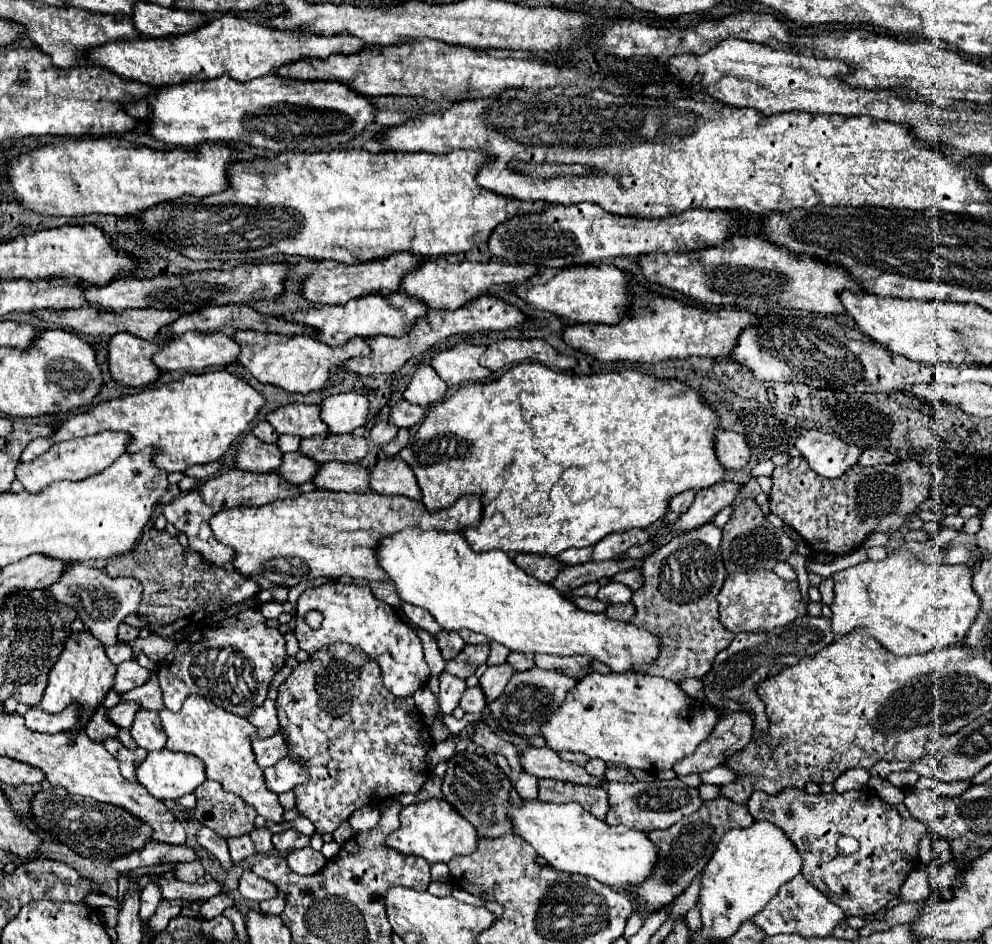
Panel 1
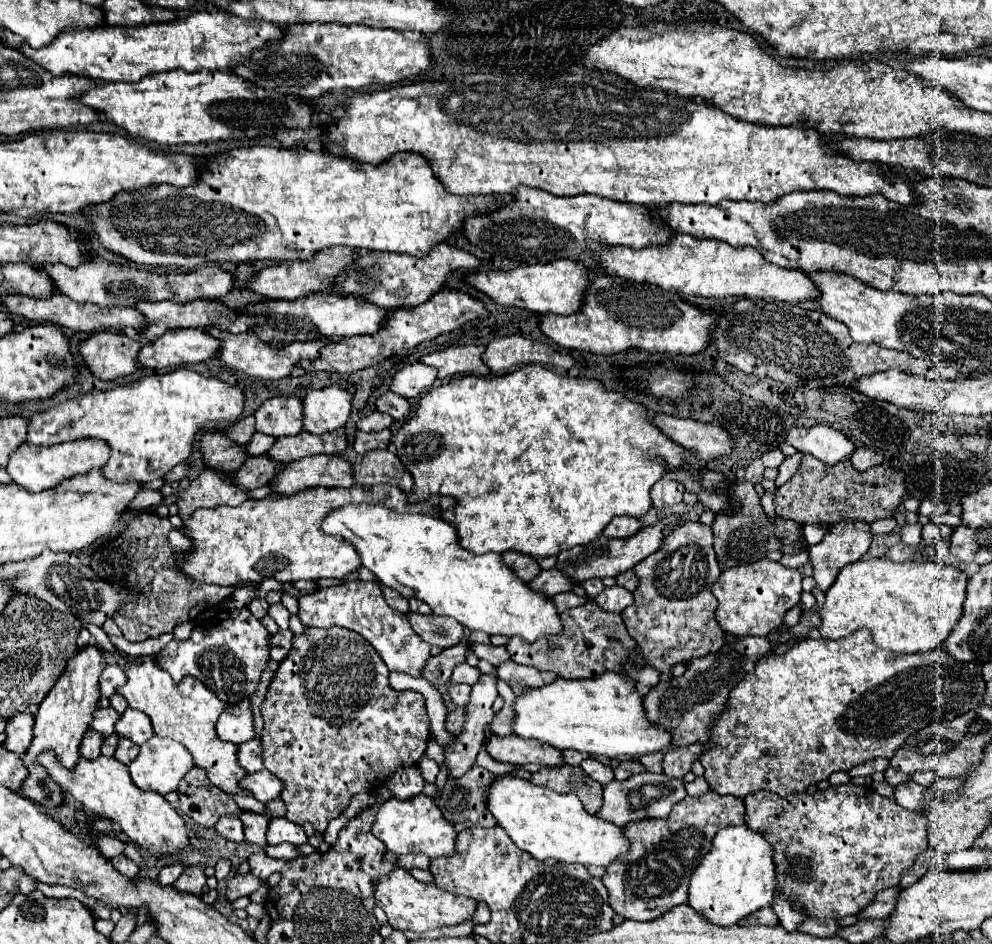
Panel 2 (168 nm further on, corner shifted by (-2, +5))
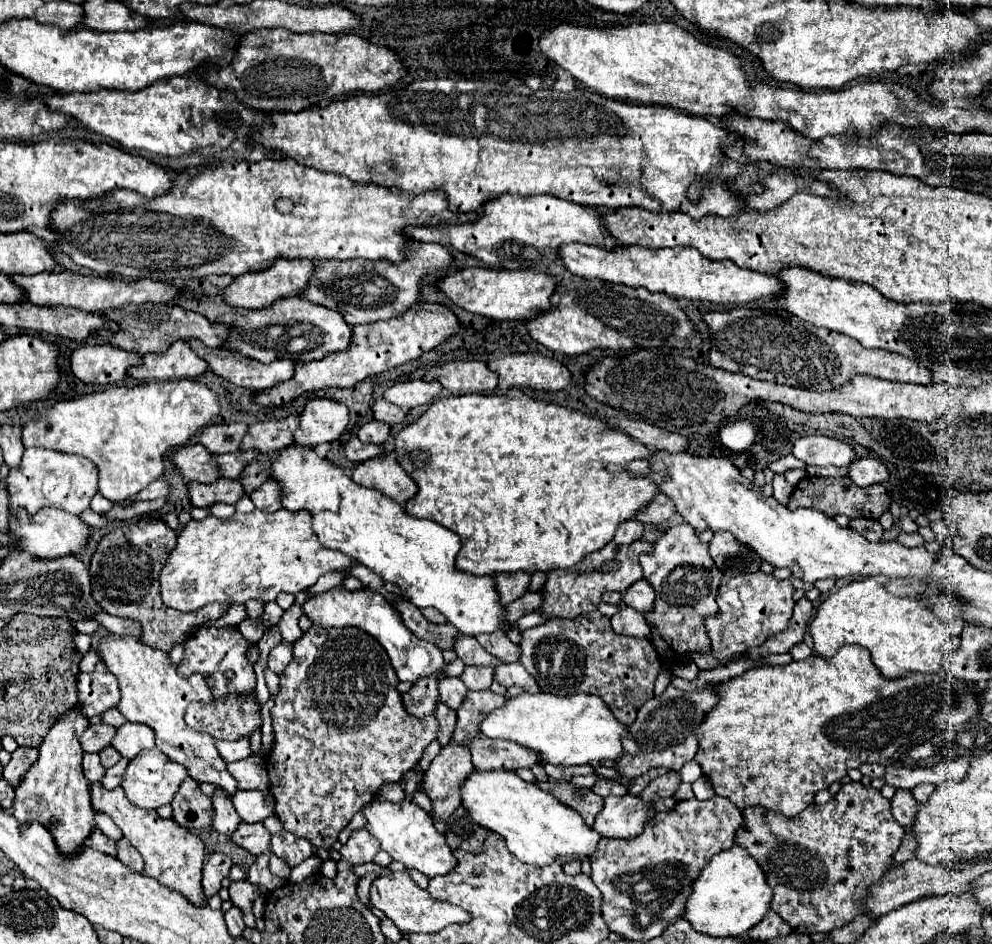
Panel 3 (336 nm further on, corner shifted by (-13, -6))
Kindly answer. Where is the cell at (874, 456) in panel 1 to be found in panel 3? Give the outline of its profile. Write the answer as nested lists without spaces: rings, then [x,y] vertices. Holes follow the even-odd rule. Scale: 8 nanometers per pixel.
[[[874,457],[856,459],[850,465],[848,475],[850,475],[850,479],[858,487],[868,487],[868,485],[874,485],[874,483],[888,481],[888,469],[886,469],[886,465],[880,459],[874,459]]]

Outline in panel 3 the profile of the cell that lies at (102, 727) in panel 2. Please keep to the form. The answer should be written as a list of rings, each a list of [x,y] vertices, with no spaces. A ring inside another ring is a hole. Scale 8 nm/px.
[[[106,723],[90,725],[84,731],[84,735],[80,737],[80,745],[88,753],[100,753],[104,747],[110,745],[114,735],[116,735],[116,727],[112,727],[112,725],[106,725]]]

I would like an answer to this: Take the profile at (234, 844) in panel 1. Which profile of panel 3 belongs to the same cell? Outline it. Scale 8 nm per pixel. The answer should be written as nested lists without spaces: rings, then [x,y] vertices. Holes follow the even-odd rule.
[[[218,791],[212,797],[212,803],[214,803],[214,829],[224,833],[226,837],[232,837],[232,833],[238,829],[238,823],[242,823],[242,819],[236,813],[232,801],[226,799],[226,791]]]

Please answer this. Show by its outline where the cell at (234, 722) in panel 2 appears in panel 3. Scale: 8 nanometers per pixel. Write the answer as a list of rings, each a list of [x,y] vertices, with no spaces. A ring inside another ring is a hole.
[[[240,737],[236,741],[216,741],[216,747],[218,747],[218,753],[222,755],[222,759],[226,759],[226,763],[232,763],[232,761],[240,761],[240,759],[246,759],[252,751],[250,751],[250,737]]]

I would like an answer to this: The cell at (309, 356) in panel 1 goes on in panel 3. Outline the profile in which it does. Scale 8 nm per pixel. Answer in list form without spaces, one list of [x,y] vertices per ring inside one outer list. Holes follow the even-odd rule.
[[[186,339],[186,341],[204,361],[208,361],[210,369],[216,375],[224,377],[226,381],[230,381],[234,385],[240,385],[240,387],[246,387],[246,389],[252,389],[252,391],[268,391],[270,387],[274,387],[278,383],[284,383],[284,381],[292,379],[292,375],[294,375],[294,365],[296,365],[294,359],[276,359],[276,361],[264,365],[264,363],[260,363],[256,359],[250,359],[250,357],[238,353],[238,351],[230,351],[230,349],[224,349],[224,347],[216,347],[216,349],[208,347],[200,339]]]

